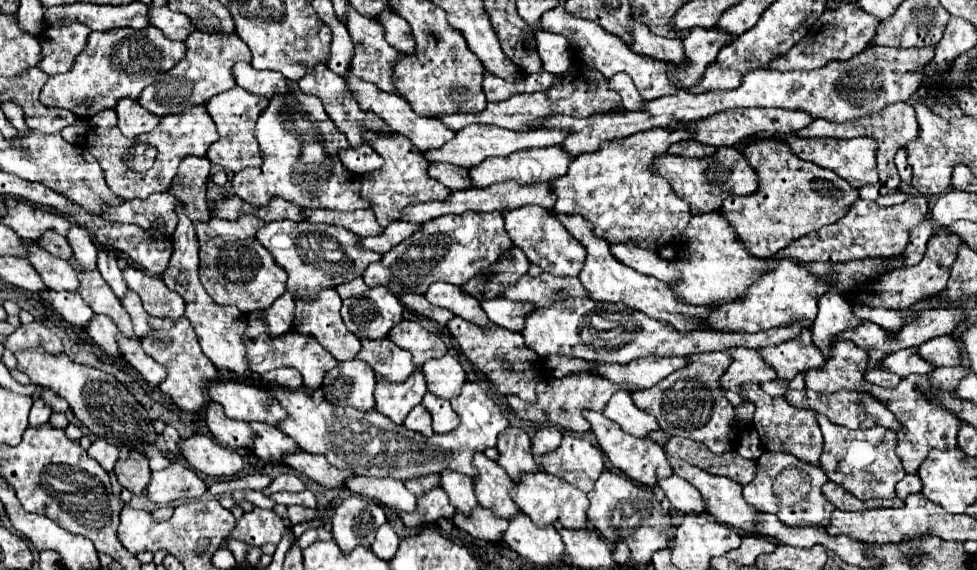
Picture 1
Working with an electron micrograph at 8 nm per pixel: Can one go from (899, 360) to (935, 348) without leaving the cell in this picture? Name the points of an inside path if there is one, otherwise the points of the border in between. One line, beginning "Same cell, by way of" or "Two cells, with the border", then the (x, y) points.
Two cells, with the border (917, 348), (917, 354), (920, 357), (922, 357), (922, 359), (925, 359), (928, 363), (933, 363), (935, 368)

